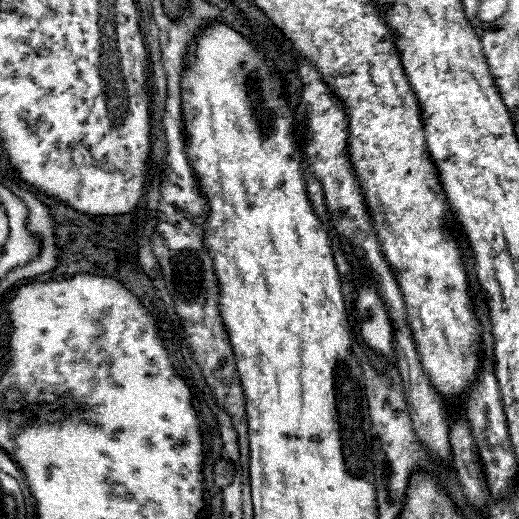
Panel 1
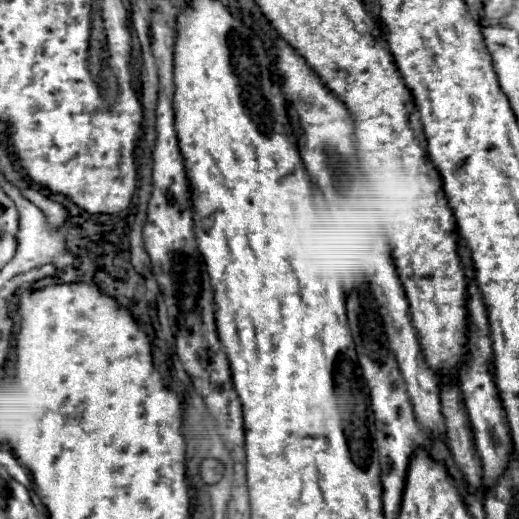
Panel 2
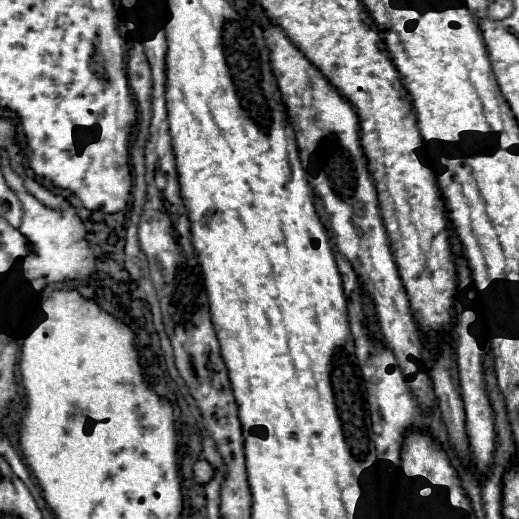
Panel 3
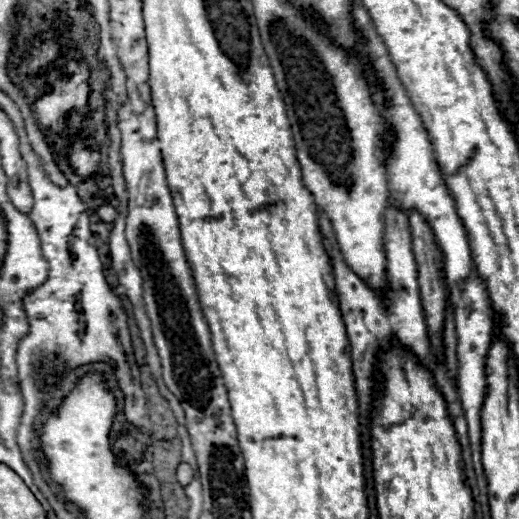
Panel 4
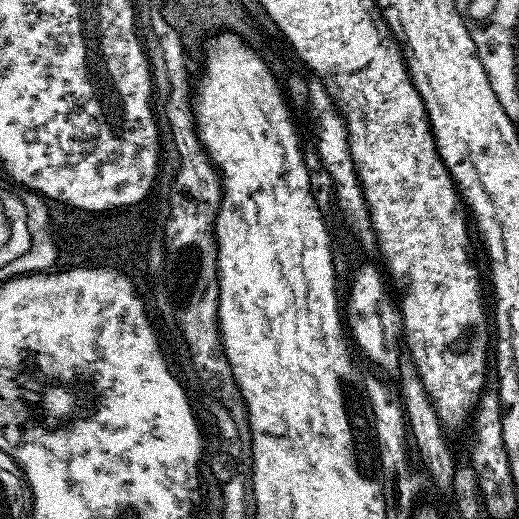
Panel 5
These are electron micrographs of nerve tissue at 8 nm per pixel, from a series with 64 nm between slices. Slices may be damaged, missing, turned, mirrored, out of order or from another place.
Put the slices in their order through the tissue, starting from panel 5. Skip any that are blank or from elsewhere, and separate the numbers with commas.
5, 1, 2, 3, 4

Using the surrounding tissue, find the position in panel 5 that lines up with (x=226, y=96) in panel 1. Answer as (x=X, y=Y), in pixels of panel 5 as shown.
(x=226, y=85)

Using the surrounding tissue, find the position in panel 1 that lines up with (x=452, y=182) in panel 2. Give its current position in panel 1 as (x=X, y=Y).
(x=444, y=173)

